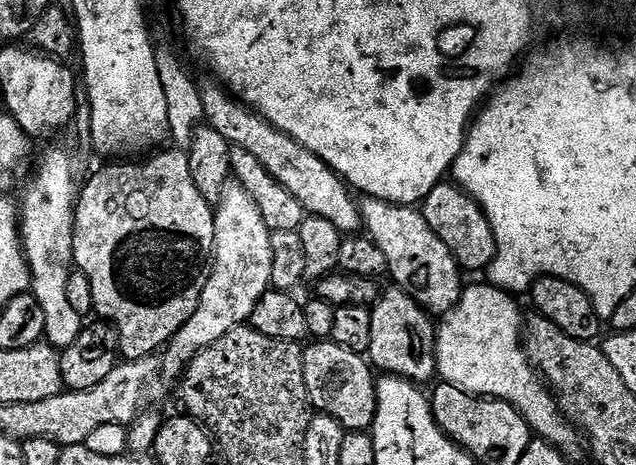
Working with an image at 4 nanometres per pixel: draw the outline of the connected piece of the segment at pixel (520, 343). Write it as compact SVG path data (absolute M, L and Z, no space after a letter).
M484 285L484 287L471 287L468 286L459 302L447 312L443 323L439 327L439 332L434 332L433 342L435 345L435 370L438 378L444 383L453 385L457 389L461 389L467 395L473 395L476 397L482 397L487 401L498 401L501 403L507 403L513 408L516 413L524 419L527 426L542 442L551 444L556 449L564 449L571 443L571 435L573 436L572 428L569 426L566 419L563 418L563 412L560 411L558 404L555 402L555 396L550 394L548 388L541 382L540 376L536 373L535 369L527 361L527 353L525 350L525 319L524 316L519 316L519 307L514 303L512 296L506 291L500 291L498 287L490 285Z

